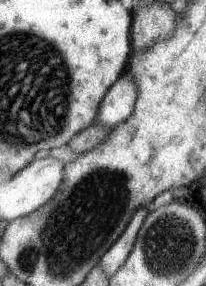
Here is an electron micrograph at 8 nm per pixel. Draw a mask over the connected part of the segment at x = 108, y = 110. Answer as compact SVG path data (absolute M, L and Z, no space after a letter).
M126 70L100 101L94 125L112 128L122 124L132 116L134 103L136 103L136 83Z

